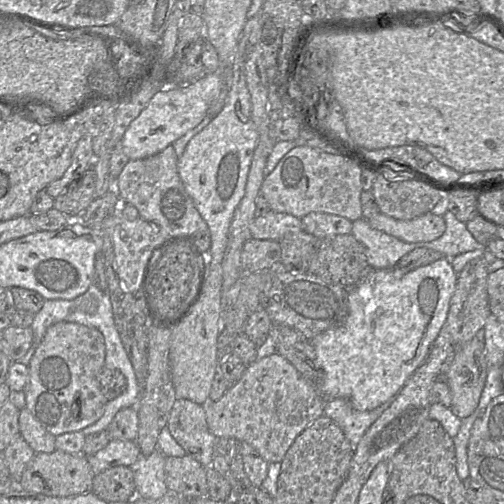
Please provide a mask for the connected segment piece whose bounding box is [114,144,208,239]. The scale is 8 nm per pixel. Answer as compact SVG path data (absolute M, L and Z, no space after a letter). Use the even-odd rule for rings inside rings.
M172 144L152 156L129 160L114 180L114 189L121 203L133 205L138 210L139 218L157 224L170 238L191 238L199 231L208 230L208 225L184 188L177 162L178 156Z

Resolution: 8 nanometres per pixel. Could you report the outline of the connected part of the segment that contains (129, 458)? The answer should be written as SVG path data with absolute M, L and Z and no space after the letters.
M111 439L94 455L87 456L93 473L96 475L113 466L133 466L141 456L136 441Z

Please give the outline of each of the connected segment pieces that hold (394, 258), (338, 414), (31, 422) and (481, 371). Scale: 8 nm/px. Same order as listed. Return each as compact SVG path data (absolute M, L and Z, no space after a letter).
M364 218L352 222L351 234L366 249L366 258L373 269L394 268L410 251L423 247L423 242L407 243L372 228Z
M330 399L326 400L323 416L333 420L342 429L355 451L365 432L391 402L392 400L389 400L371 411L358 411L346 399Z
M25 407L19 413L20 435L36 453L51 453L56 450L56 436L51 434Z
M475 336L455 354L446 374L437 381L446 382L452 395L452 412L464 419L476 409L487 378L484 342Z

